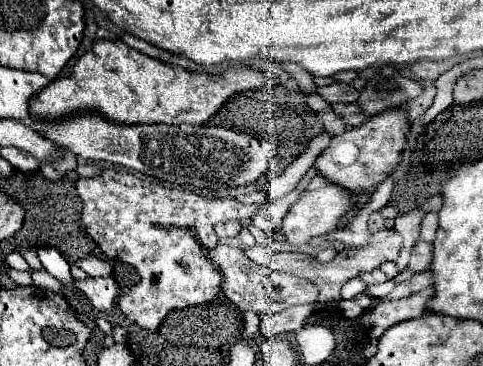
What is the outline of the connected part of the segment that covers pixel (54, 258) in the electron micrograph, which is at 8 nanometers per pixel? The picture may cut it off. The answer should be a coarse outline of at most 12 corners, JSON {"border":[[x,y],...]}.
{"border":[[40,248],[46,272],[70,284],[68,262],[54,248]]}

